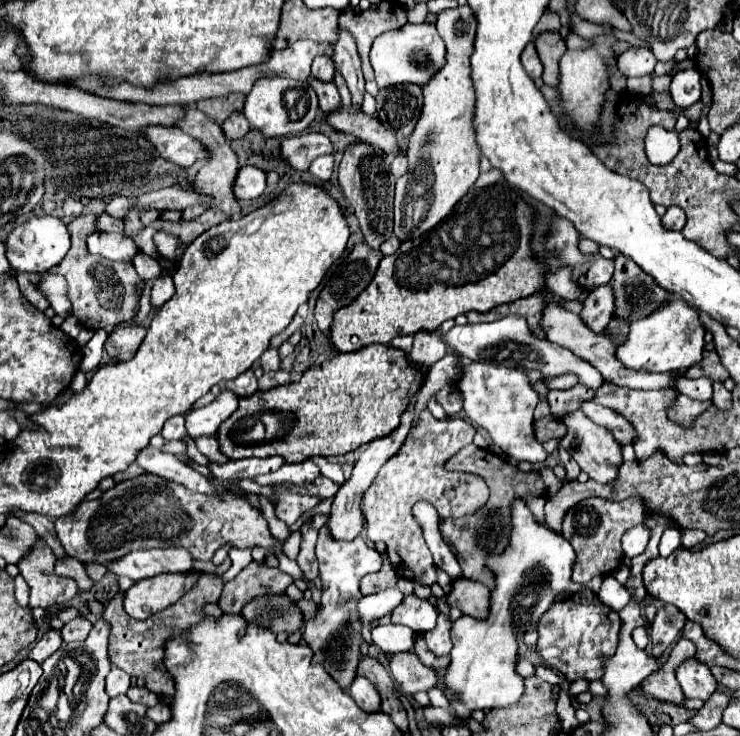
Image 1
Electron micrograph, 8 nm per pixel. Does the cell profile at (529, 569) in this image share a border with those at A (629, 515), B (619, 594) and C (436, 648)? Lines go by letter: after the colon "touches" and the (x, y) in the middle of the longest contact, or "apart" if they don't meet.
A: touches (574, 552)
B: apart
C: touches (450, 638)

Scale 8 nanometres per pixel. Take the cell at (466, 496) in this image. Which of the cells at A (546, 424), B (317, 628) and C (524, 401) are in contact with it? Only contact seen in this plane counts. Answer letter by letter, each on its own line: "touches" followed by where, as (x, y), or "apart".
A: apart
B: touches (367, 540)
C: touches (473, 423)

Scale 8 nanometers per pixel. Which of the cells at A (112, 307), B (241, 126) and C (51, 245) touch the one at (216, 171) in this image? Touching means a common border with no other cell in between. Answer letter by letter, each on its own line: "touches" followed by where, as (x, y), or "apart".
A: apart
B: touches (223, 133)
C: apart

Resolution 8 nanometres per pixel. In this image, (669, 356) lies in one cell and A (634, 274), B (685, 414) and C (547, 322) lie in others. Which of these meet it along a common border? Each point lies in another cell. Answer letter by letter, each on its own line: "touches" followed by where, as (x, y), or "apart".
A: touches (653, 312)
B: apart
C: touches (633, 368)

